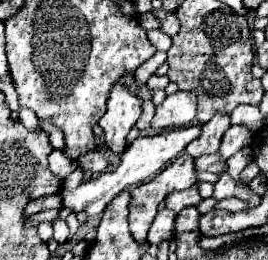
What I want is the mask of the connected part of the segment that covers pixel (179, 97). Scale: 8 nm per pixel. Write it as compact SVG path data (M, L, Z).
M176 92L172 96L166 96L162 104L156 106L156 114L150 122L150 126L156 132L172 130L172 128L184 128L190 126L196 118L196 98L190 92Z

